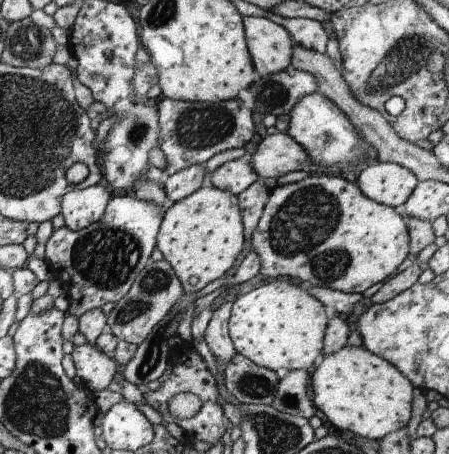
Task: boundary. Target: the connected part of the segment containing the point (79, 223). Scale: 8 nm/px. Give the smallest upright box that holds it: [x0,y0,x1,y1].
[61,184,113,231]

